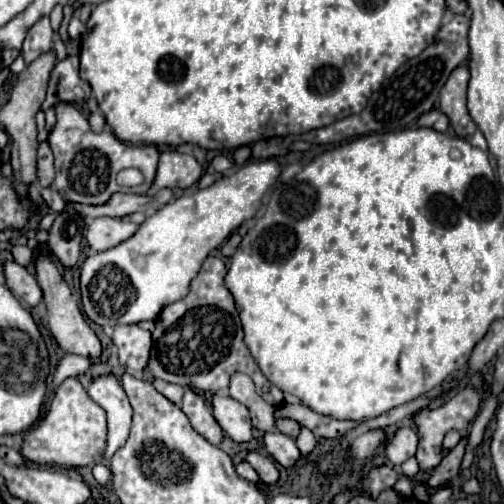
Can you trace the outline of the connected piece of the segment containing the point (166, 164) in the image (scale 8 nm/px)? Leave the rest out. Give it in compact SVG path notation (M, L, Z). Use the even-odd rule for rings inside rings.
M166 150L160 154L156 178L146 192L148 196L154 196L162 188L180 188L186 190L194 186L202 176L202 166L196 162L190 154L180 154L176 150Z

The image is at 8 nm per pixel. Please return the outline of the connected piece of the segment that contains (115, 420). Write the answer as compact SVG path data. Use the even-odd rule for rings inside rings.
M102 374L98 376L90 388L90 398L100 404L106 410L108 416L108 446L106 446L106 458L110 458L128 438L130 422L132 422L132 406L128 402L128 396L118 382L114 374Z

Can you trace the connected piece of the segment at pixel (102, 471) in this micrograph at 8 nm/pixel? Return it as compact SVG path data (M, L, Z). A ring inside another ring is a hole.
M98 462L96 466L94 466L94 478L98 480L98 484L102 484L102 486L108 486L110 484L110 478L112 478L112 474L110 474L110 470L102 464L102 462Z

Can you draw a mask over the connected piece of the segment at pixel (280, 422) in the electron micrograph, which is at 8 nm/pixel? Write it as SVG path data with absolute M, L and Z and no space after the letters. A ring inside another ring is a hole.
M278 418L278 420L276 420L276 428L278 428L282 434L290 436L290 438L298 438L298 434L300 434L300 424L294 422L294 420Z

